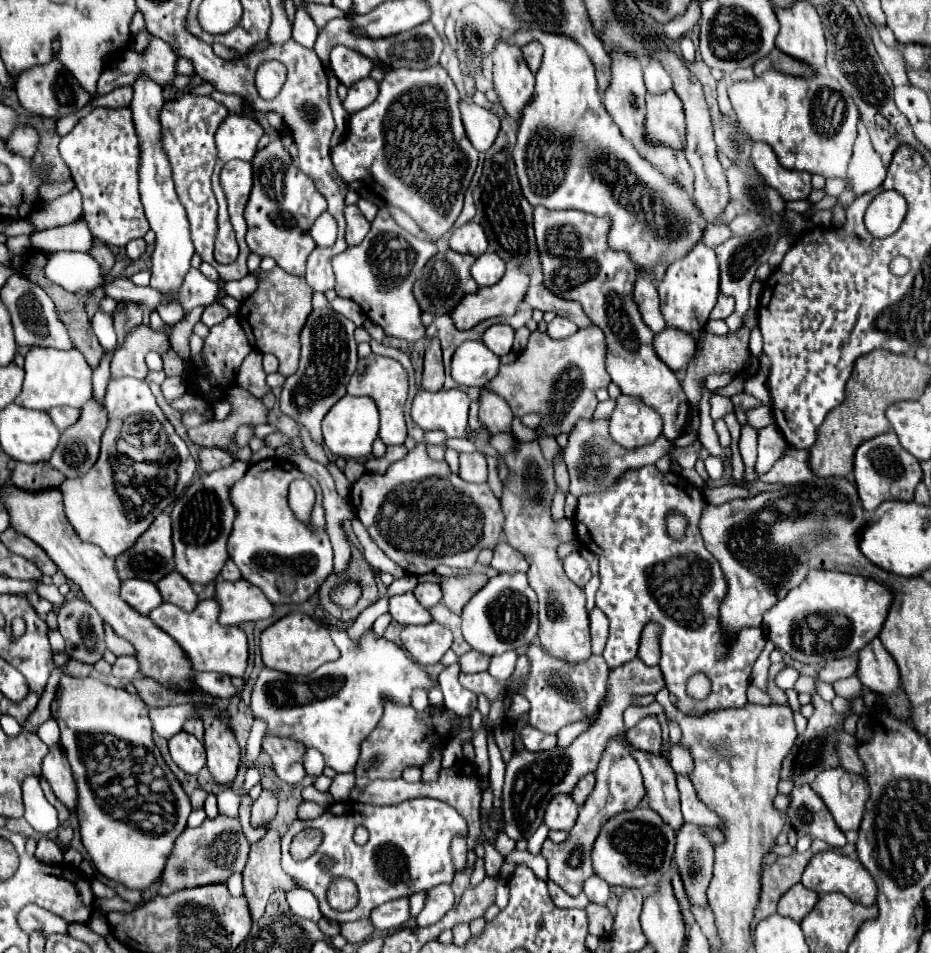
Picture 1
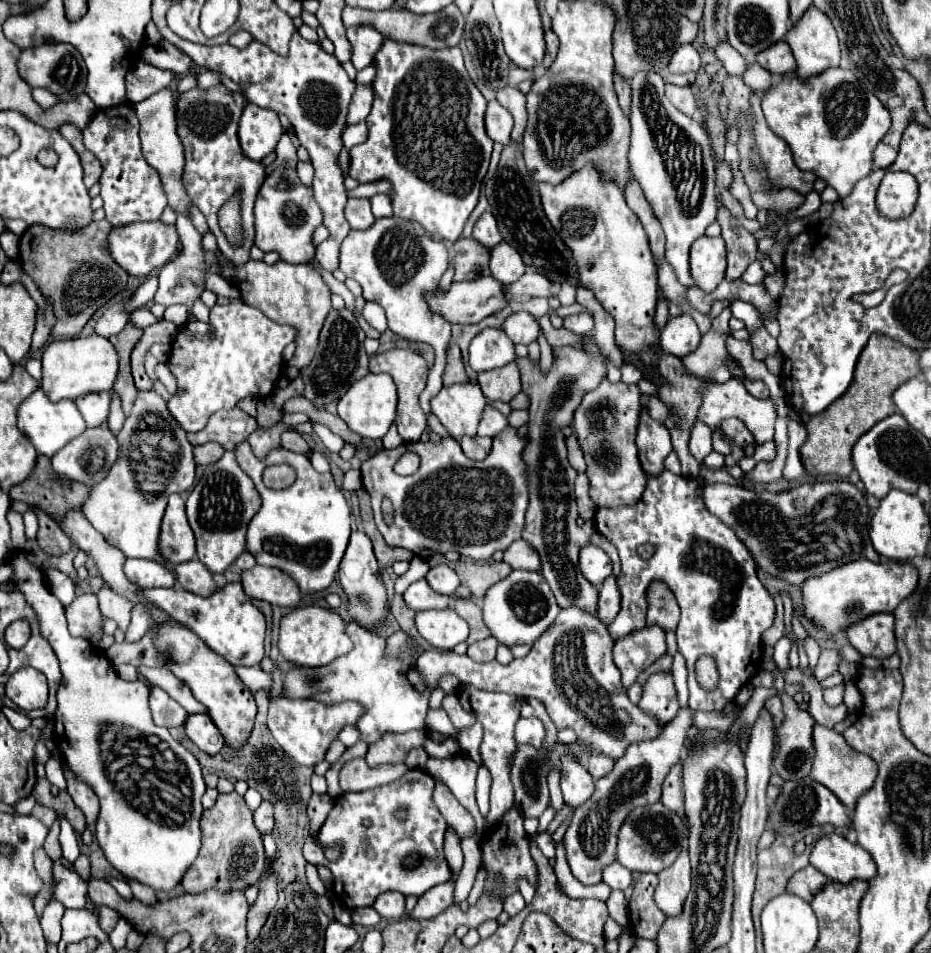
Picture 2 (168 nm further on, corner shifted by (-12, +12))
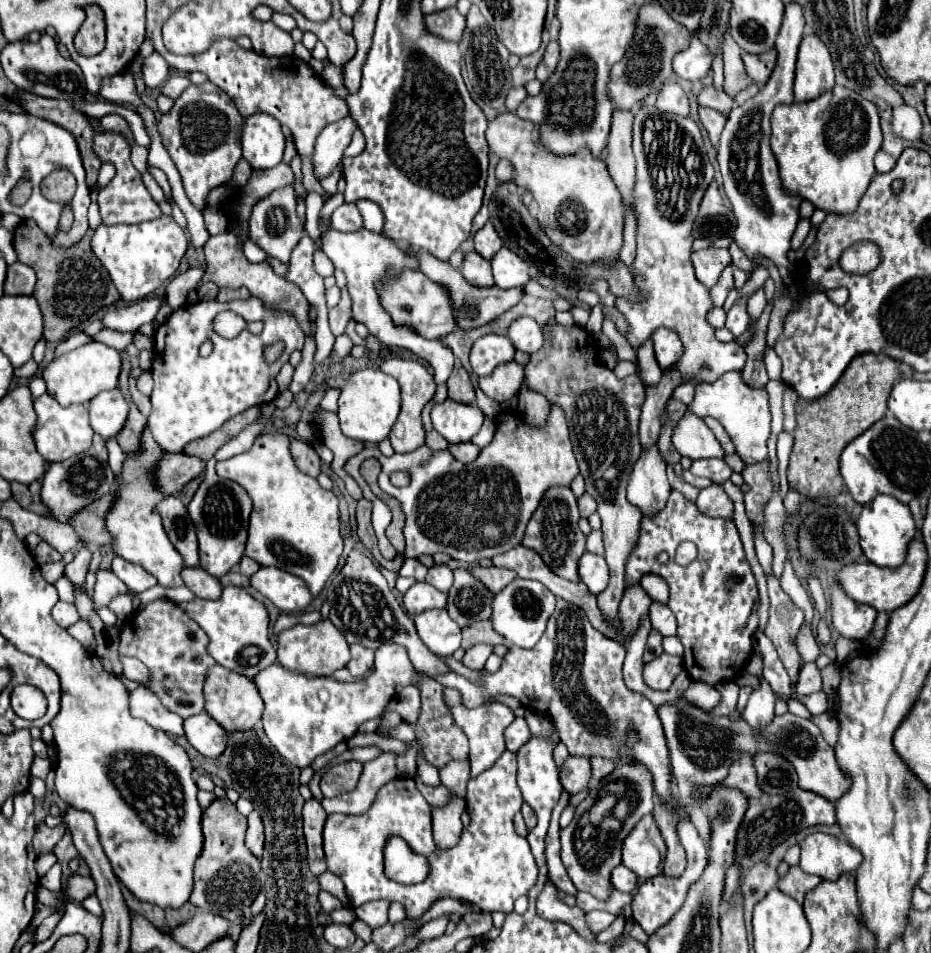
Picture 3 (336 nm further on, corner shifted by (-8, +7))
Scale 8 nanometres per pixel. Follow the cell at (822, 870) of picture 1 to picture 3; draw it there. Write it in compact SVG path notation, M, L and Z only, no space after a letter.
M812 833L800 847L800 867L828 881L836 881L842 873L854 873L862 861L858 849L828 833Z

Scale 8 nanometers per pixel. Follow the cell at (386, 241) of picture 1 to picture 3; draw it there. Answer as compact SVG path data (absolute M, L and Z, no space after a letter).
M330 229L326 237L322 237L322 251L328 255L328 259L334 263L336 269L344 271L346 281L348 281L348 293L352 297L352 315L356 321L364 323L374 337L378 337L386 345L396 345L396 347L406 347L418 357L426 359L432 369L434 369L434 381L436 385L446 383L446 379L452 373L454 367L454 355L452 349L448 349L446 343L440 339L424 339L418 337L414 329L408 329L404 325L396 325L388 313L384 313L384 307L380 305L380 297L376 291L378 283L384 283L388 279L398 277L404 269L420 271L420 265L408 257L408 251L402 249L396 241L390 237L382 237L382 233L368 233L368 229L358 229L352 233L340 233L336 229Z

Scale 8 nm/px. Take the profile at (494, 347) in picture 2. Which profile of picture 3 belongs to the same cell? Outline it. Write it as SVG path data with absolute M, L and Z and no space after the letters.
M484 335L472 345L470 365L476 375L490 375L500 363L514 359L514 345L504 335Z

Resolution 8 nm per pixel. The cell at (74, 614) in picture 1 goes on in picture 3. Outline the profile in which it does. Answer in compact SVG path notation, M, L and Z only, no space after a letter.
M58 601L58 603L54 605L52 617L54 617L54 621L56 621L60 627L64 627L64 629L68 629L70 625L74 625L74 623L80 621L80 615L78 615L76 607L74 607L72 603L64 603L64 601Z

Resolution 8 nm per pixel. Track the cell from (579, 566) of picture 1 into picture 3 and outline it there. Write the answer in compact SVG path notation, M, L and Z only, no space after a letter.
M584 553L580 557L580 565L578 565L578 575L580 581L594 593L598 595L600 591L606 589L608 585L608 565L606 559L602 555L594 555L594 553Z

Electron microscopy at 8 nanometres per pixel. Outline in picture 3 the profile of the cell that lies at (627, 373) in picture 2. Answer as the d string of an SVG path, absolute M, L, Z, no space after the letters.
M618 361L616 367L614 367L614 375L618 379L624 379L628 375L634 375L636 373L636 365L632 361Z

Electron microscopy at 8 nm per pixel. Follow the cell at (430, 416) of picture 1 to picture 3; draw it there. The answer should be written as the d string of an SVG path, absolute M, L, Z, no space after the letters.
M446 399L432 407L432 425L448 443L470 441L482 427L484 413L478 405L464 405Z

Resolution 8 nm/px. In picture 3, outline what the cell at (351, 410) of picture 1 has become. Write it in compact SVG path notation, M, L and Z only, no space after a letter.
M362 369L352 373L340 391L338 399L340 427L344 435L352 439L364 443L380 443L382 439L388 437L398 413L400 413L398 381L390 375L384 375L380 369Z

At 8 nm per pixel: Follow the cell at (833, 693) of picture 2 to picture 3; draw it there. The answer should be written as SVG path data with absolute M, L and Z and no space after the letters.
M818 691L808 696L794 693L793 698L804 704L812 715L819 715L828 711L828 695L824 691Z

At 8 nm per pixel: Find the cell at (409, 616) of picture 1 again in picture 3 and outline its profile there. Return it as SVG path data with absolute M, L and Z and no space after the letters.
M416 583L404 593L404 607L410 617L428 611L428 609L444 609L446 593L434 589L428 583Z

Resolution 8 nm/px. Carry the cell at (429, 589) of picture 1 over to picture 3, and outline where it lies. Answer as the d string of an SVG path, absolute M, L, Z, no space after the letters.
M434 565L426 575L426 583L446 593L452 587L452 571L446 565Z

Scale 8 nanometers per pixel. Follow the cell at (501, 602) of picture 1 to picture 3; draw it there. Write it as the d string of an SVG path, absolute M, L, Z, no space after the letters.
M516 577L504 591L494 595L490 619L496 633L500 633L506 639L506 643L518 645L522 649L532 649L542 637L548 617L554 611L554 605L556 605L556 597L542 583Z

